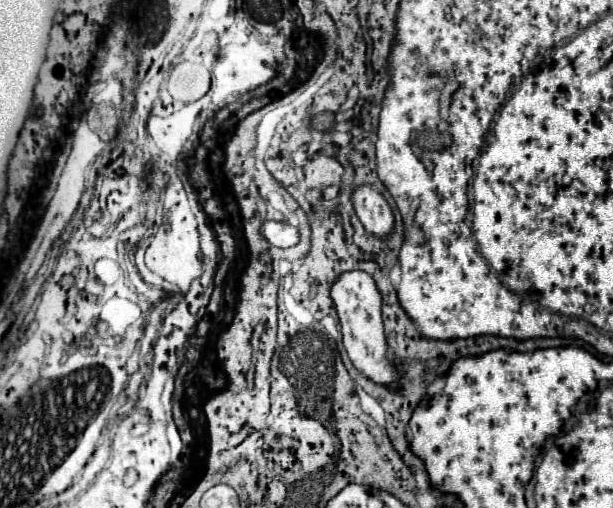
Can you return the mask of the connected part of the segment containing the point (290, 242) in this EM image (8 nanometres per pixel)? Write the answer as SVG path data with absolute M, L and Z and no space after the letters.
M269 220L263 224L261 230L263 230L263 236L273 246L279 246L279 248L289 248L289 246L295 246L299 242L299 230L289 222Z

